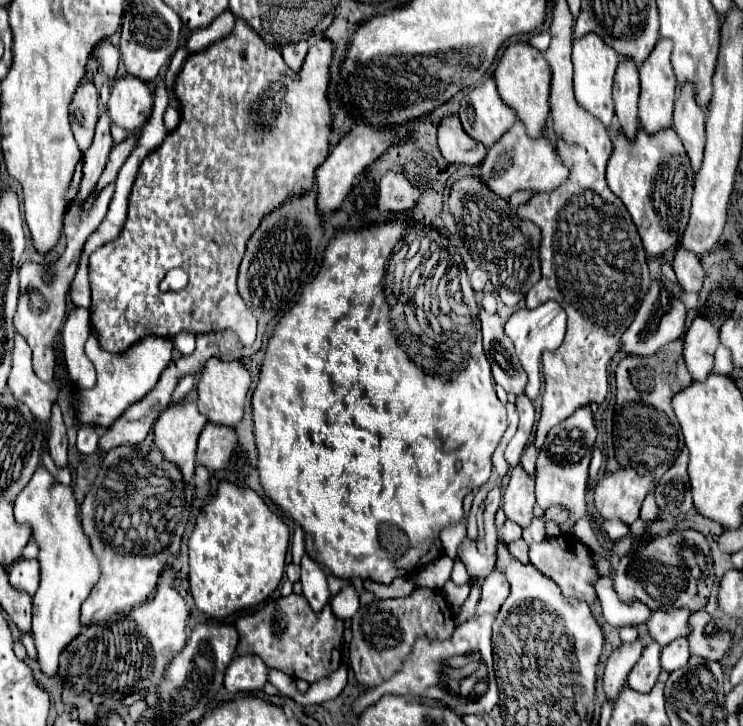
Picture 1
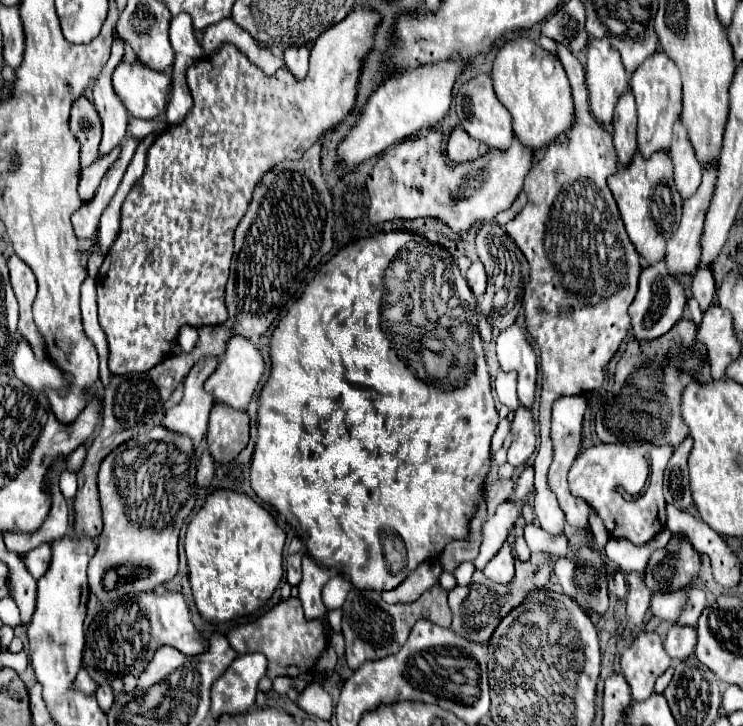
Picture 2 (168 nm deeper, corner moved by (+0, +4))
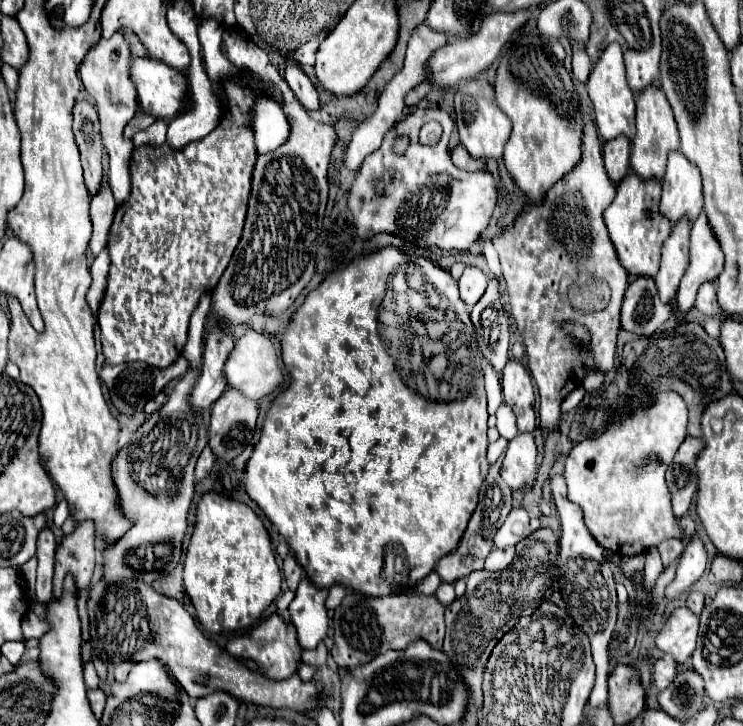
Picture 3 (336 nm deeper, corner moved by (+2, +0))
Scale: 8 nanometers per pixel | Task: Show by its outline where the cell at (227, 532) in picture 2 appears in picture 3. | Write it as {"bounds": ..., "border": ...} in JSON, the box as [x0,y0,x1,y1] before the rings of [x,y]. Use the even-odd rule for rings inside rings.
{"bounds":[184,493,282,633],"border":[[[206,493],[198,501],[196,527],[184,559],[184,591],[208,633],[250,627],[280,595],[282,575],[260,517],[244,503]]]}

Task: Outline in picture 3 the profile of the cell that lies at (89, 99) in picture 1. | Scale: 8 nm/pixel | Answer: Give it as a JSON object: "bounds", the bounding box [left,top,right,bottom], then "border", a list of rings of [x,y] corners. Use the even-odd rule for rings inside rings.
{"bounds":[74,101,104,197],"border":[[[78,101],[74,105],[74,137],[80,151],[82,171],[84,171],[84,185],[88,189],[88,195],[94,197],[96,189],[102,185],[104,177],[104,165],[102,165],[102,139],[100,139],[100,125],[98,125],[98,113],[94,107],[86,101]]]}

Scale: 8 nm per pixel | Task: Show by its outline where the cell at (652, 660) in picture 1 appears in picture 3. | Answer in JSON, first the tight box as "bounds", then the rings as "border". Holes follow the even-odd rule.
{"bounds":[652,655,680,689],"border":[[[664,655],[662,659],[658,659],[656,663],[654,663],[654,669],[652,669],[652,677],[654,677],[654,685],[656,685],[656,689],[666,689],[672,681],[674,681],[674,677],[678,675],[680,671],[678,671],[678,663],[676,663],[676,659],[672,659],[672,657],[668,657],[668,655]]]}

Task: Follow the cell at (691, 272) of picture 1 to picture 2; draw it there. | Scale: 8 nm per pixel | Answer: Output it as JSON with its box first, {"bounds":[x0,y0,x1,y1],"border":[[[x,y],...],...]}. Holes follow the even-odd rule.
{"bounds":[690,267,716,311],"border":[[[698,267],[696,269],[696,273],[692,275],[690,291],[692,291],[692,297],[700,303],[702,311],[706,311],[712,305],[716,287],[714,287],[714,277],[712,277],[708,267]]]}

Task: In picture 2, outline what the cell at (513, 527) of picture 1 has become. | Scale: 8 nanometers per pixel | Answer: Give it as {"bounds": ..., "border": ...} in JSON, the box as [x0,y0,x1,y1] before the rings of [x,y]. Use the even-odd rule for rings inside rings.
{"bounds":[484,541,514,585],"border":[[[508,541],[488,561],[488,565],[484,567],[484,575],[492,583],[498,583],[498,585],[508,585],[512,581],[512,577],[514,577],[514,557],[512,557],[512,549],[510,549]]]}

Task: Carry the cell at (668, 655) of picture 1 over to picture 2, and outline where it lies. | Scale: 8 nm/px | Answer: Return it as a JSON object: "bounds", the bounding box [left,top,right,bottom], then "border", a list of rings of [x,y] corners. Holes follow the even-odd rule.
{"bounds":[664,627,696,661],"border":[[[672,627],[664,641],[666,653],[676,661],[682,661],[688,655],[692,655],[694,645],[696,645],[696,629],[694,627]]]}

